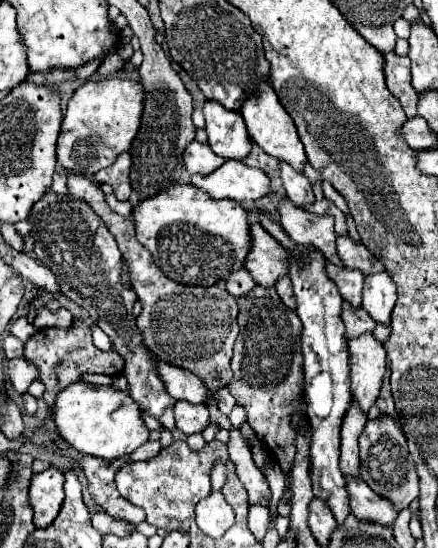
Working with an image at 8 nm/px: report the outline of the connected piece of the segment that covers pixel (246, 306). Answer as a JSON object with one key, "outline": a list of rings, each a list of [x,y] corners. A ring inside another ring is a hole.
{"outline":[[[254,287],[250,295],[238,299],[238,325],[240,335],[234,343],[232,357],[232,381],[228,389],[238,405],[248,413],[248,425],[254,429],[264,449],[276,459],[286,477],[284,495],[278,503],[278,513],[282,517],[290,515],[290,491],[288,491],[288,473],[294,465],[296,455],[296,429],[292,427],[294,413],[306,413],[306,403],[302,395],[304,371],[302,371],[302,349],[300,333],[302,323],[294,311],[290,311],[280,299],[276,289]]]}

